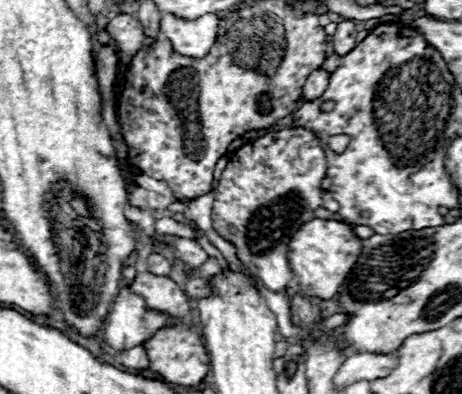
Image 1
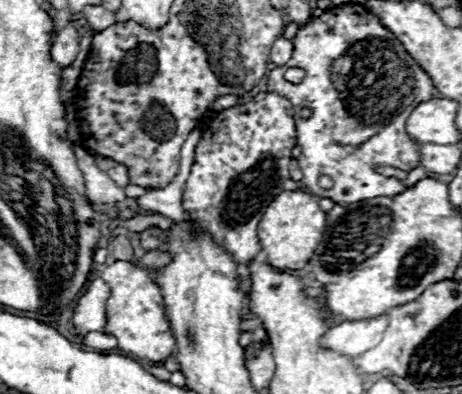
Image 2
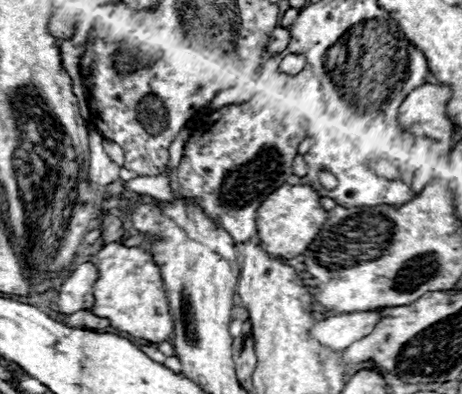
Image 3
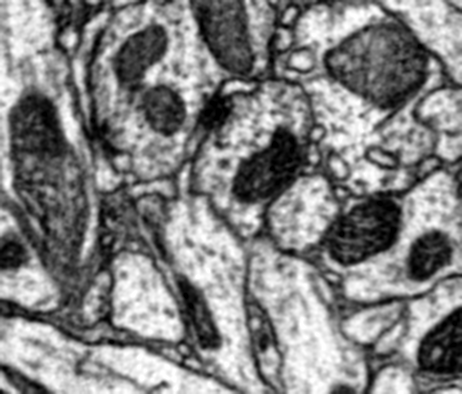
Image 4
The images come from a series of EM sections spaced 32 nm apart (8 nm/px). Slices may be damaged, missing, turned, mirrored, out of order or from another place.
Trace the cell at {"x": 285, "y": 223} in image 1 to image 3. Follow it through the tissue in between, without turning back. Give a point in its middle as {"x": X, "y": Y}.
{"x": 241, "y": 153}

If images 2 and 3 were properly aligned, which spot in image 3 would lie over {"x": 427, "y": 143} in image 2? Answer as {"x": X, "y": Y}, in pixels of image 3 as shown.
{"x": 416, "y": 139}

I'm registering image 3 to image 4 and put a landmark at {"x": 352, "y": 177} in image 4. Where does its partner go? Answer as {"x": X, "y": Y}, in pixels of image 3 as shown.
{"x": 342, "y": 187}

